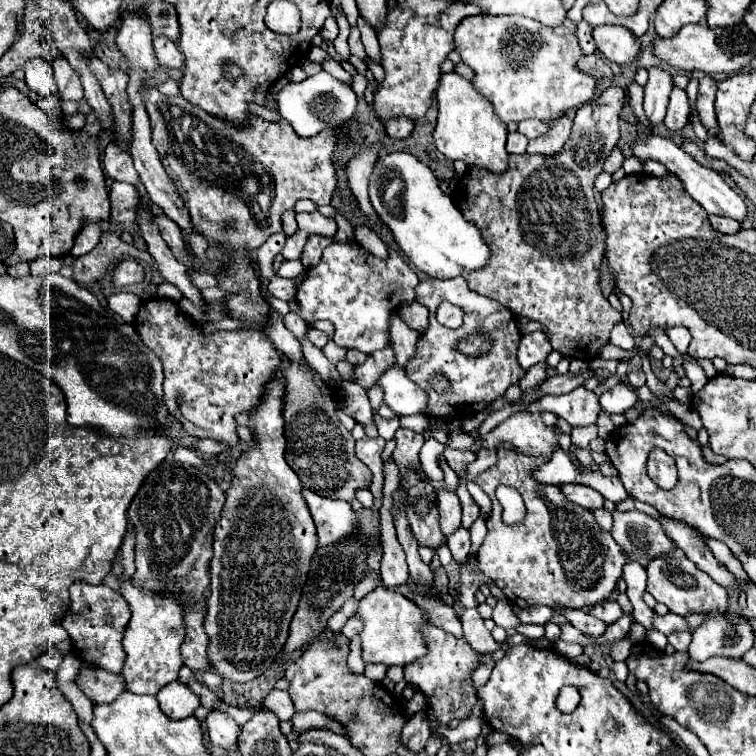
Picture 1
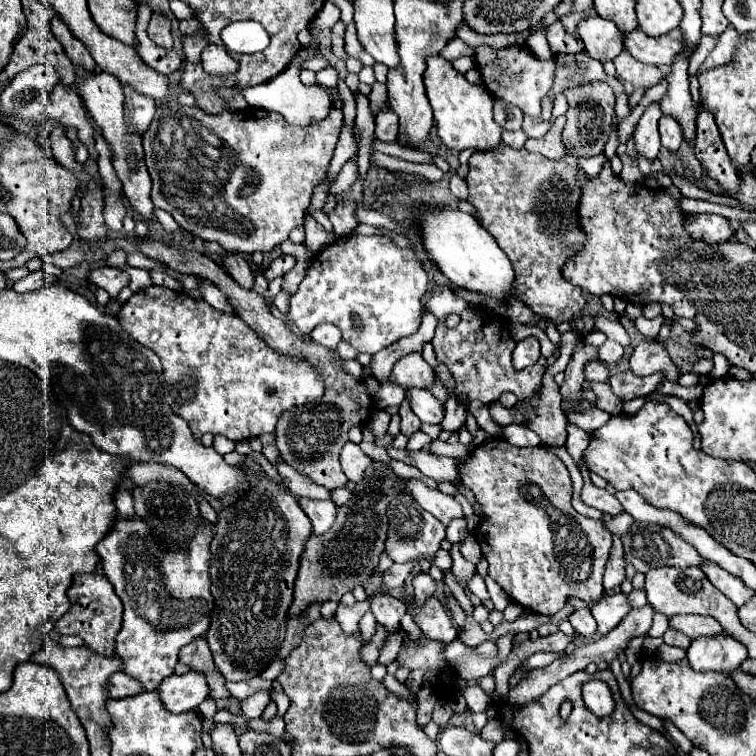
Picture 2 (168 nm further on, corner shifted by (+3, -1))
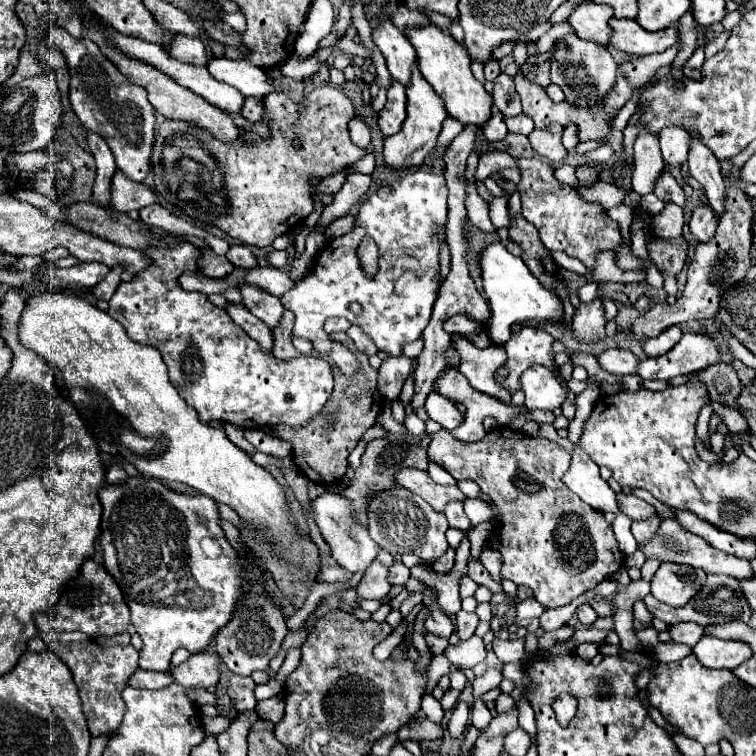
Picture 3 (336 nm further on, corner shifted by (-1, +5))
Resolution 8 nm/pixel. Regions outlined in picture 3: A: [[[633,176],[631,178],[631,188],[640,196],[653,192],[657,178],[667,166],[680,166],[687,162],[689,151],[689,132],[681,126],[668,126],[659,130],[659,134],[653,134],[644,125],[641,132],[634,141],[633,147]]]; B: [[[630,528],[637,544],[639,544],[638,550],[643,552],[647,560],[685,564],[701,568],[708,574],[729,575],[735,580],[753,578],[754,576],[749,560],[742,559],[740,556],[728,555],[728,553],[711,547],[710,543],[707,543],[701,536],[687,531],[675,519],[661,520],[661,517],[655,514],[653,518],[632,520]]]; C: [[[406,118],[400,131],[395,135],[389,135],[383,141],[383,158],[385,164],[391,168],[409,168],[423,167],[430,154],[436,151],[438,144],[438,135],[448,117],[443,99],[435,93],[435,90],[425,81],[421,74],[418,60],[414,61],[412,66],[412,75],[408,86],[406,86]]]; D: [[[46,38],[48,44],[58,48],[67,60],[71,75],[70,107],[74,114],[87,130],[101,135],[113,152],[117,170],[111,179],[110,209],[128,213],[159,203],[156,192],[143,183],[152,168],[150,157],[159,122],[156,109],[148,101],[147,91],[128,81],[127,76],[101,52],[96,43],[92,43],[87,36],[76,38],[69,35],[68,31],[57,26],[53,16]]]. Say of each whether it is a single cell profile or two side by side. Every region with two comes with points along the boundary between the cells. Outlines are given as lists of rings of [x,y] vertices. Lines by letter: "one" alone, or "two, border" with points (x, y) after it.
A: two, border (658, 134), (657, 143), (662, 159), (667, 165)
B: two, border (662, 520), (654, 535), (639, 545)
C: one
D: two, border (117, 169), (127, 177), (142, 182)

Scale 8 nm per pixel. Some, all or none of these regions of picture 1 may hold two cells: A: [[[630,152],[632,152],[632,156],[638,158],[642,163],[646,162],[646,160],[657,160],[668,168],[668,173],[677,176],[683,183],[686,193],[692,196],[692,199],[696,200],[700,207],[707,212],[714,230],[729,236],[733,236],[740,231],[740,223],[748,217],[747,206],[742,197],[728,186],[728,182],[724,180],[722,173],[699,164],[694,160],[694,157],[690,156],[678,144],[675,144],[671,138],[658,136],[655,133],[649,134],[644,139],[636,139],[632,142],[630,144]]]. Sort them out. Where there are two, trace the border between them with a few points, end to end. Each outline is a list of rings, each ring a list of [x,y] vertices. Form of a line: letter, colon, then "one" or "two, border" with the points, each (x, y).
A: two, border (709, 215), (727, 215), (740, 222)

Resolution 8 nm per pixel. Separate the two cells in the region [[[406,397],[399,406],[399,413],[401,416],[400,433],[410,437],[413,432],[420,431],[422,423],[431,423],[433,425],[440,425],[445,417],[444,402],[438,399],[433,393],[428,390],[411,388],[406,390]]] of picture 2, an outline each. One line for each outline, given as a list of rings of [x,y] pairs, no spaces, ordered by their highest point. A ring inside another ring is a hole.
[[[411,388],[406,390],[414,415],[422,423],[440,425],[445,417],[444,402],[428,390]]]
[[[407,395],[402,401],[401,406],[399,406],[399,413],[401,416],[400,433],[404,433],[405,436],[410,437],[413,432],[420,431],[422,422],[414,415]]]

